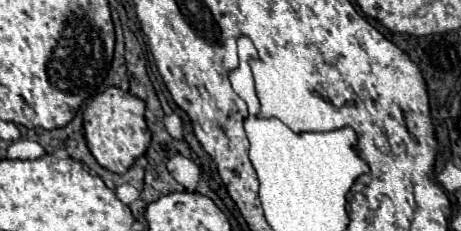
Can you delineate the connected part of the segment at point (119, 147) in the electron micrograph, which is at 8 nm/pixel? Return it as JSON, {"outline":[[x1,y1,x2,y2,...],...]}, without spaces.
{"outline":[[108,87,104,93,96,95,84,111,86,143,94,159,112,173,126,173,128,167,144,155,150,145,150,131,144,119,146,105,142,99,122,91,120,87]]}

